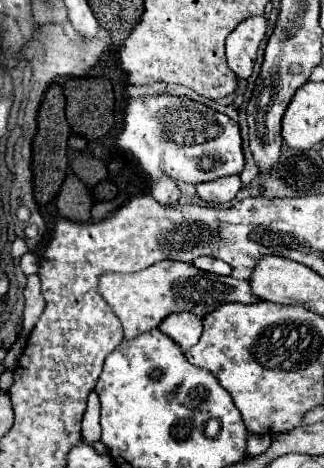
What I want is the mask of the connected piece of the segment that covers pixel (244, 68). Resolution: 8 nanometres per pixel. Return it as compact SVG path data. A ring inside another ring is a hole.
M252 16L244 22L240 22L232 34L226 38L226 58L230 70L238 78L248 78L252 74L256 52L266 36L268 22L264 16Z

